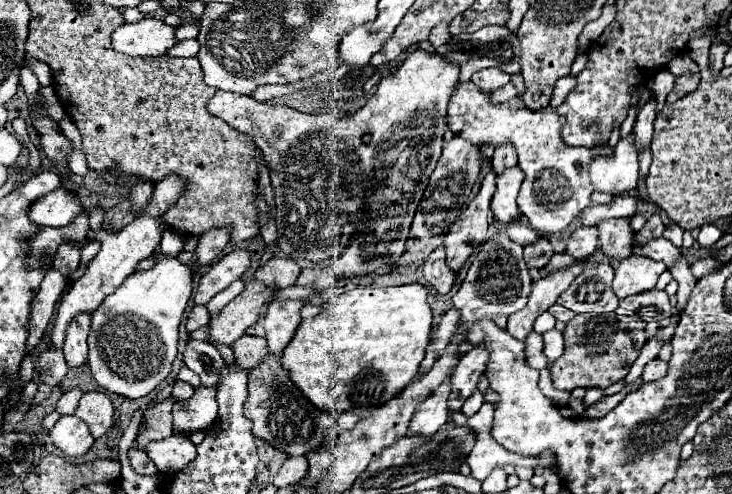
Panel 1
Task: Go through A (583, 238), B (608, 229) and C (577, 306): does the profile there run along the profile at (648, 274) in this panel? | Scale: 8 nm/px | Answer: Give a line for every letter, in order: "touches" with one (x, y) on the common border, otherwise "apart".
A: apart
B: touches (624, 258)
C: touches (612, 286)

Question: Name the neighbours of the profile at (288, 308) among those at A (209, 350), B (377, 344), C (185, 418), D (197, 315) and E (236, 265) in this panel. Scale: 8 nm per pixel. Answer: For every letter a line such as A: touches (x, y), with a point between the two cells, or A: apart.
A: apart
B: touches (291, 339)
C: apart
D: apart
E: apart

